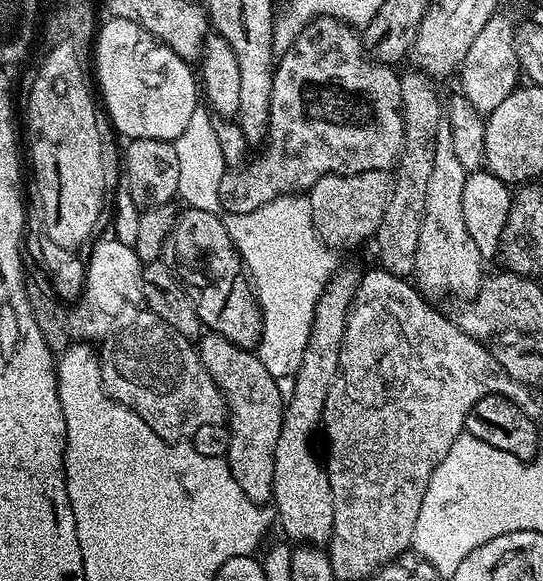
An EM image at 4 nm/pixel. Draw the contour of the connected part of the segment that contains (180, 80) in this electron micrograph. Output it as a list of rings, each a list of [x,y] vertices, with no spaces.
[[[113,17],[107,20],[97,32],[92,59],[98,66],[102,99],[115,129],[126,135],[127,140],[175,141],[188,128],[193,111],[200,105],[199,80],[190,73],[189,64],[154,38],[141,23]]]

